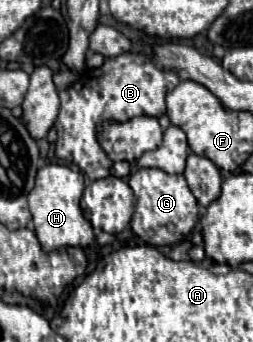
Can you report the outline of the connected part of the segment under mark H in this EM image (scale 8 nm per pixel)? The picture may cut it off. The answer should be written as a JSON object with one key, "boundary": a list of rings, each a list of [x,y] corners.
{"boundary":[[[47,164],[37,172],[35,188],[29,192],[29,210],[33,214],[35,234],[45,252],[53,252],[61,246],[87,248],[95,240],[93,226],[85,220],[79,206],[83,188],[83,174],[73,166]]]}

